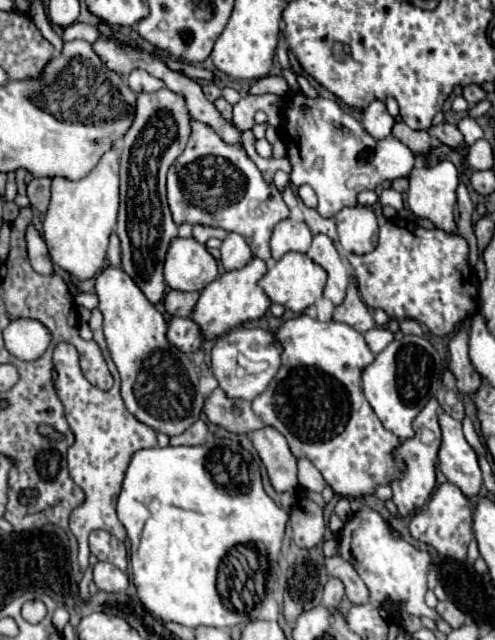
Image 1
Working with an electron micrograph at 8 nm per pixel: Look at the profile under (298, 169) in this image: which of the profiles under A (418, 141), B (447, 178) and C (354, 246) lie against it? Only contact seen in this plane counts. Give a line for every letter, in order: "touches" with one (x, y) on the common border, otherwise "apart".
A: touches (405, 144)
B: touches (412, 168)
C: touches (343, 208)

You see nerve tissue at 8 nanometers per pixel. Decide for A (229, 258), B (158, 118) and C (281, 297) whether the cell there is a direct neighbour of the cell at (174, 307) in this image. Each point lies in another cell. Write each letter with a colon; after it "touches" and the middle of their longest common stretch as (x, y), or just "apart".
A: apart
B: touches (163, 296)
C: apart

